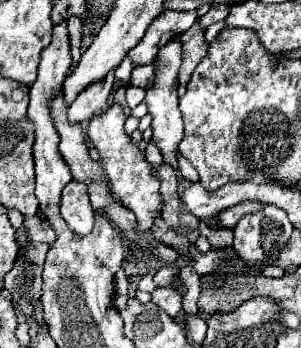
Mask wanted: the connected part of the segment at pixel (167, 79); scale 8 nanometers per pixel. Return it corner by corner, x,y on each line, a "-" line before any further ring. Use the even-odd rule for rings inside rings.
171,39
165,47
159,49
159,55
155,59
157,63
157,77
155,77
155,85
151,89
147,89
147,105
149,105
149,113
153,115
153,143
159,147
163,161
173,167
175,171
179,171
177,167
177,145
183,141
183,119
181,119
181,111
177,107
177,71
179,71
179,41

